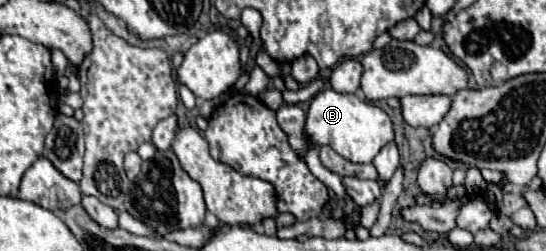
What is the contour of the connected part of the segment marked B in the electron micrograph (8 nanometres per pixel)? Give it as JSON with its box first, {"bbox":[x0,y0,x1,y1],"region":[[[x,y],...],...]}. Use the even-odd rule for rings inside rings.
{"bbox":[304,88,394,164],"region":[[[332,88],[322,90],[310,102],[304,132],[310,136],[314,144],[330,146],[342,158],[356,164],[370,164],[386,144],[394,142],[392,120],[382,108],[358,98],[356,94],[340,94]]]}

